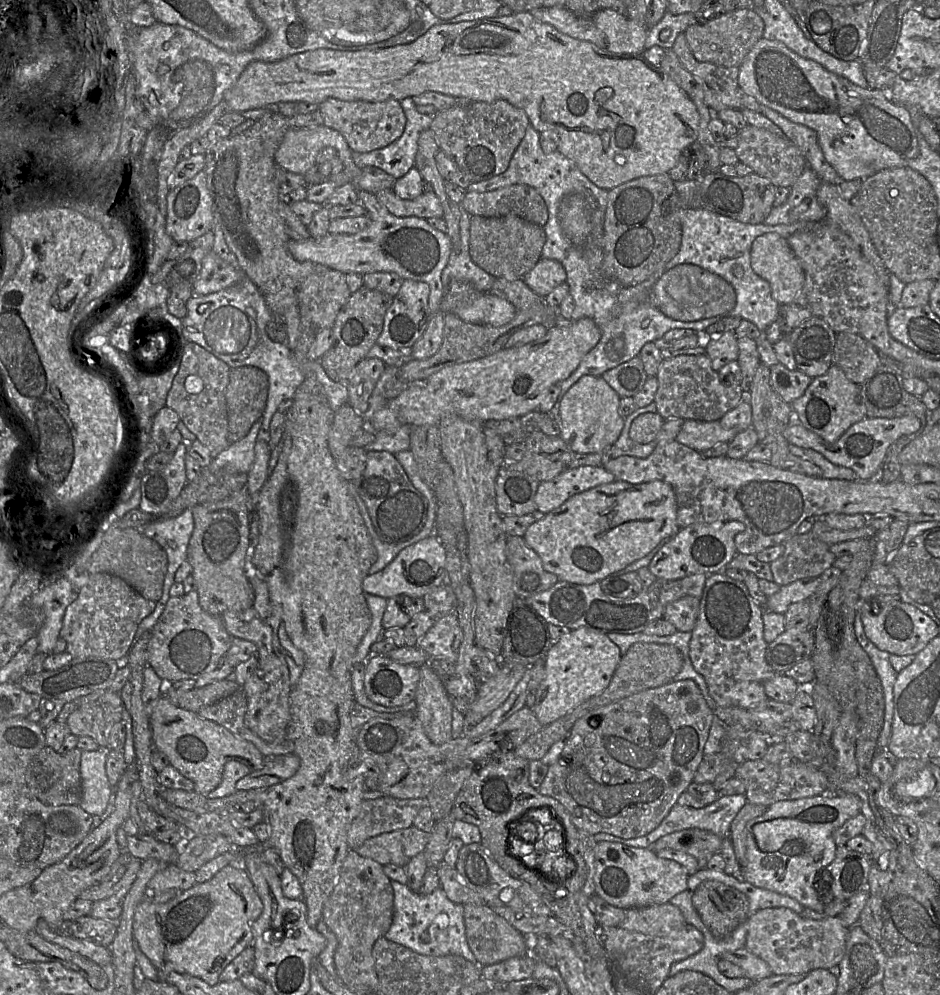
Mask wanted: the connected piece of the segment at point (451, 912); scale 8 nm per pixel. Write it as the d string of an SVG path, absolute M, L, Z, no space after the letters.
M391 882L394 890L393 922L385 937L427 956L458 955L478 964L471 951L464 923L464 905L452 902L442 887L430 894L412 891L407 884Z

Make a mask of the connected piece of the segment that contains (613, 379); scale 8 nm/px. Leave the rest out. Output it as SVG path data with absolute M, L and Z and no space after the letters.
M639 355L627 362L611 368L601 377L618 393L620 397L633 397L643 387L648 375Z

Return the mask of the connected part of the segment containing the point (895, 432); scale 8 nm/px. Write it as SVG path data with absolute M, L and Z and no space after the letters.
M795 412L794 421L785 427L783 436L789 444L813 449L821 453L831 463L850 468L854 471L857 479L871 481L878 477L888 448L900 437L916 432L919 427L920 421L914 415L897 418L865 417L853 424L836 442L829 443L805 428Z

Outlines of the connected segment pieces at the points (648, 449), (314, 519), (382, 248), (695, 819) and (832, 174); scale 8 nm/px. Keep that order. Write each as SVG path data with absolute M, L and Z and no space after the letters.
M651 402L649 405L642 408L637 408L628 416L624 417L624 425L618 439L606 450L606 454L612 458L629 455L638 458L648 457L655 449L655 441L647 444L640 444L634 442L629 437L629 429L632 421L642 413L646 412L657 412L655 402Z
M306 371L304 381L296 389L292 400L292 406L285 413L278 462L260 490L256 504L259 536L249 553L249 567L266 583L270 601L285 624L291 641L305 655L301 677L290 694L291 720L287 728L287 735L294 742L294 754L300 758L300 767L294 776L279 784L236 791L223 798L212 799L196 791L164 787L161 797L176 807L196 813L235 811L248 801L261 806L265 821L271 826L270 838L263 844L275 848L285 867L298 878L303 889L302 899L307 905L308 924L316 928L323 919L324 903L335 887L350 850L348 833L360 813L367 790L366 766L361 762L361 750L357 744L359 729L355 729L351 721L352 707L357 702L353 668L357 648L372 622L363 581L378 555L357 502L349 491L349 481L341 475L329 449L329 433L335 413L313 371Z
M357 189L359 203L371 219L370 225L355 234L326 234L315 239L291 240L289 252L299 262L311 261L345 273L364 275L373 272L392 272L402 279L425 282L430 286L429 309L431 315L440 312L444 295L442 272L452 252L447 233L430 226L426 219L416 216L397 217L382 206L375 194Z
M745 795L719 796L715 802L700 809L694 809L692 807L682 806L676 803L670 810L669 814L663 819L661 824L655 830L645 836L632 839L623 839L607 833L597 833L593 835L593 837L596 842L617 842L638 848L651 848L653 843L655 843L662 836L685 829L706 830L724 839L729 837L731 823L746 803L747 798Z
M764 106L762 114L781 128L785 136L802 151L808 166L822 181L838 185L843 180L826 160L813 129L794 123L767 106Z

